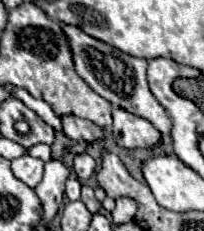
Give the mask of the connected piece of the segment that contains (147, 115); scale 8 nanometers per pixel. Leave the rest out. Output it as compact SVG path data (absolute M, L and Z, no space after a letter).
M63 24L63 32L69 40L69 48L73 52L73 62L75 62L75 72L105 100L109 100L115 106L121 106L123 110L137 114L145 120L149 120L163 136L167 136L171 132L171 118L167 116L165 108L155 100L155 96L151 94L149 86L147 86L147 60L143 58L135 58L129 56L97 38L91 38L89 34L85 34L81 28L71 26L71 24Z

